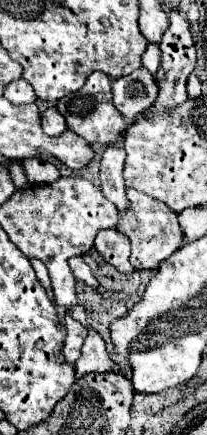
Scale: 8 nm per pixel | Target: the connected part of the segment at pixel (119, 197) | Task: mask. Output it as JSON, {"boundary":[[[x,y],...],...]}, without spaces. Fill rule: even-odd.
{"boundary":[[[111,146],[105,150],[103,160],[101,160],[101,190],[107,200],[111,200],[117,208],[127,206],[125,198],[125,184],[123,184],[123,164],[125,164],[125,152],[121,146]]]}

